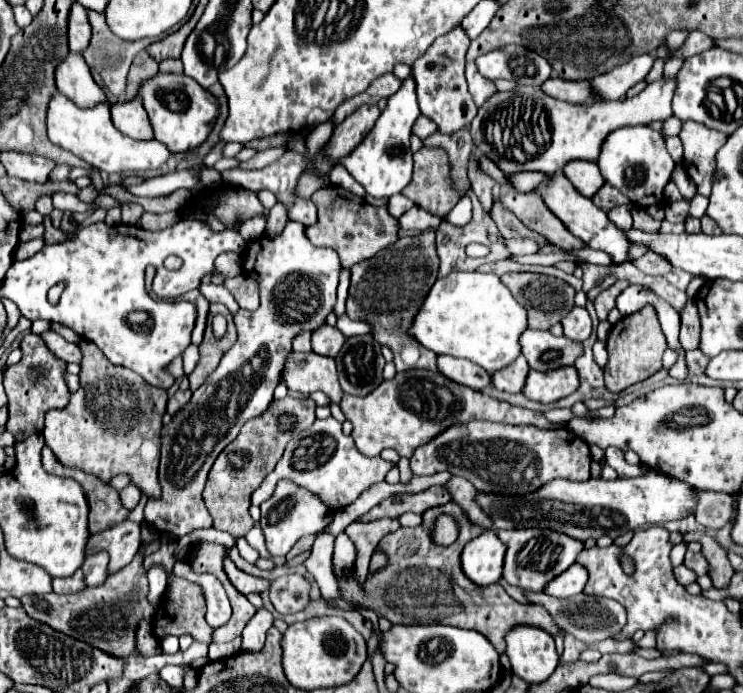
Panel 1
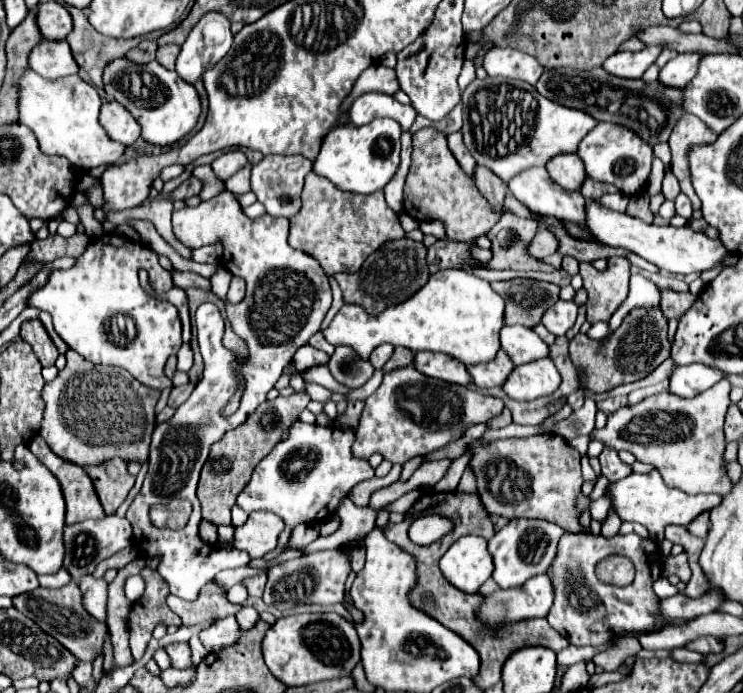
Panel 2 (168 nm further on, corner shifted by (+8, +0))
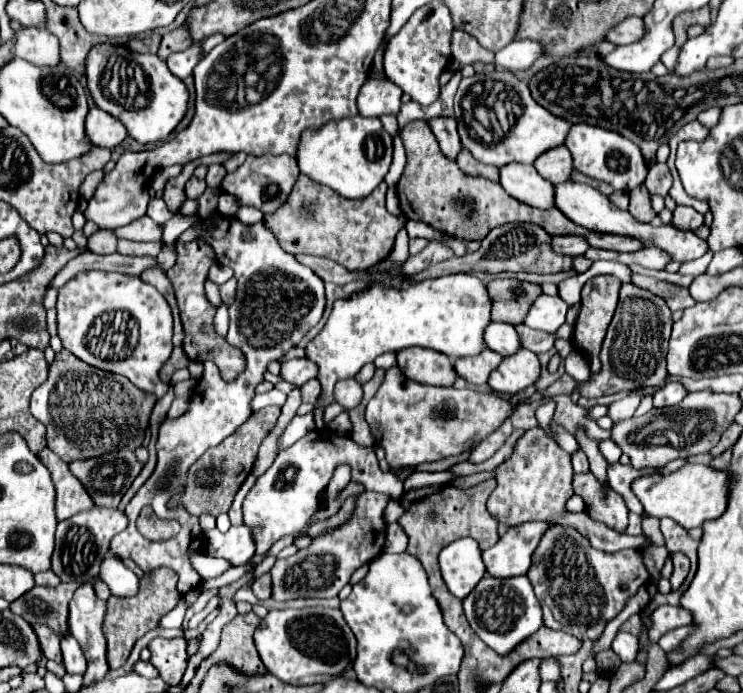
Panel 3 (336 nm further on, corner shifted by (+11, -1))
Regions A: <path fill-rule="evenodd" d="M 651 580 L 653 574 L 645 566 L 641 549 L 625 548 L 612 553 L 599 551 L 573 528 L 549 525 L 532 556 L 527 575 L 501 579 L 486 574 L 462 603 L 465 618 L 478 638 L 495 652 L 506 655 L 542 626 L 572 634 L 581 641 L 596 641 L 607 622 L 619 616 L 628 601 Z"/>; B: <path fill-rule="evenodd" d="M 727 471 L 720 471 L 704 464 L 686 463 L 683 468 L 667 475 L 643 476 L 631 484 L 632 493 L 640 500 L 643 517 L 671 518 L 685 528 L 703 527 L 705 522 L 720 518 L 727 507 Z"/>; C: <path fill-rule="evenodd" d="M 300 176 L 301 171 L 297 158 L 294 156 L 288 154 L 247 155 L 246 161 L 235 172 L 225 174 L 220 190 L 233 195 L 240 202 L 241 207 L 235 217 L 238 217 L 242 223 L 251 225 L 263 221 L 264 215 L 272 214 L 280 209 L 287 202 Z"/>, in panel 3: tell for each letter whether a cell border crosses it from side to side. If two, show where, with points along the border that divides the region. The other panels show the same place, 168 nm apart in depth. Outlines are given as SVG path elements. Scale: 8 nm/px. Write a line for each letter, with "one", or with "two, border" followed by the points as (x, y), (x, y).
A: two, border (527, 574), (527, 578), (531, 583), (542, 611), (543, 625)
B: one
C: two, border (241, 205), (257, 207), (265, 214)

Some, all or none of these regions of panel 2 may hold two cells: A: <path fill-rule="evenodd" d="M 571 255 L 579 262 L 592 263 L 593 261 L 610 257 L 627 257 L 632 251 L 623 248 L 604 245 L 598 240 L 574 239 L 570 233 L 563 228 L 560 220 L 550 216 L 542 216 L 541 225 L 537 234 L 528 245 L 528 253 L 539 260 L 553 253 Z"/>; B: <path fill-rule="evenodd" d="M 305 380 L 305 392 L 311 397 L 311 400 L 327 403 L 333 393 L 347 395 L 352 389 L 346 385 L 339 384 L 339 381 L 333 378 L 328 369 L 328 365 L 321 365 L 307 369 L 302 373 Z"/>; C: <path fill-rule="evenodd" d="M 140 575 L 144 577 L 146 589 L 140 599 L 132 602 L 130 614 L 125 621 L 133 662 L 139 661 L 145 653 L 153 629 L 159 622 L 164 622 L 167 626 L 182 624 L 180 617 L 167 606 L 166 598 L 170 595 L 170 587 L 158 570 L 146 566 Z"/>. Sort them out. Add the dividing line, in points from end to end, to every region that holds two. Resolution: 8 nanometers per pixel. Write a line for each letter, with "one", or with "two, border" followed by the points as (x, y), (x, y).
A: two, border (541, 225), (543, 224), (558, 241), (558, 251)
B: two, border (306, 382), (318, 383), (332, 393)
C: one

